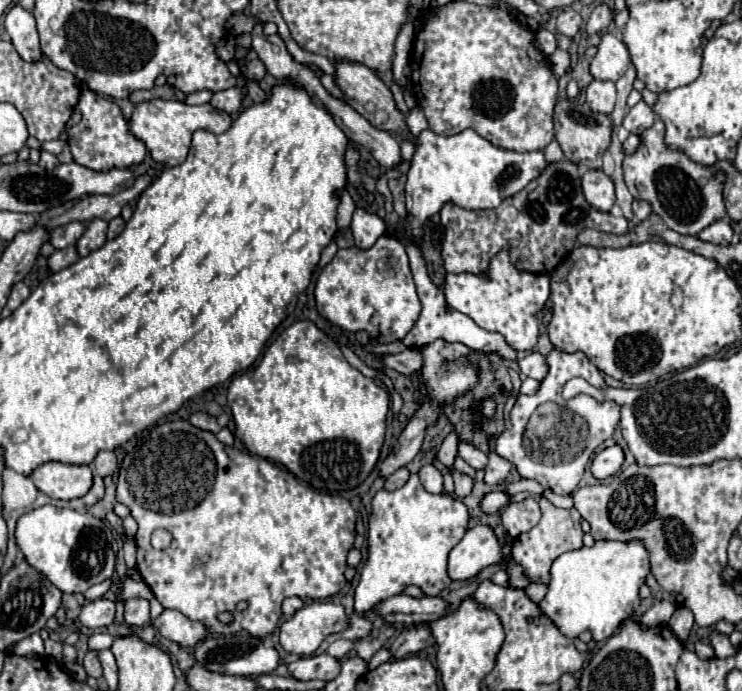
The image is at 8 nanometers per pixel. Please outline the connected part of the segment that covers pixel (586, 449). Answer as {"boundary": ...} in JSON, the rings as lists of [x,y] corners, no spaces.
{"boundary":[[[552,350],[546,356],[546,364],[548,374],[542,380],[538,392],[534,396],[518,396],[510,414],[512,428],[498,438],[496,452],[516,464],[518,474],[522,478],[536,480],[544,488],[566,496],[576,490],[594,450],[614,434],[620,422],[620,408],[614,402],[600,404],[598,400],[586,394],[580,394],[570,400],[562,398],[562,386],[566,384],[566,368],[570,376],[602,380],[598,368],[582,352],[566,354],[560,350]]]}

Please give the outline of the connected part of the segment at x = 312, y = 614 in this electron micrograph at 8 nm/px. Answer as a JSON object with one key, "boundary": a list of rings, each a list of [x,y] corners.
{"boundary":[[[312,602],[300,608],[280,626],[280,644],[286,652],[310,656],[330,634],[350,626],[350,618],[342,604]]]}

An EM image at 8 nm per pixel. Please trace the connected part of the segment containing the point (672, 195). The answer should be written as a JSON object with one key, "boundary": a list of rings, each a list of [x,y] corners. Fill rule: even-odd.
{"boundary":[[[656,118],[654,126],[648,128],[640,140],[640,148],[634,154],[624,156],[624,180],[634,198],[650,202],[664,224],[678,234],[696,236],[712,222],[726,218],[722,200],[722,174],[712,176],[710,168],[696,164],[684,152],[674,152],[668,148],[664,142],[664,124],[660,118]]]}

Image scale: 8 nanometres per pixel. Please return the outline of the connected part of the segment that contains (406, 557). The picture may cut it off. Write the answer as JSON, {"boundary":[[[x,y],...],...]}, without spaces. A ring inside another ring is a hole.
{"boundary":[[[412,474],[410,480],[394,492],[380,490],[372,500],[372,514],[368,522],[368,558],[360,568],[360,582],[354,594],[356,614],[364,616],[368,612],[374,612],[374,608],[382,600],[402,594],[406,586],[420,586],[426,596],[438,596],[452,582],[450,576],[446,574],[446,560],[448,552],[464,536],[466,526],[468,526],[468,510],[462,504],[462,500],[454,500],[448,494],[436,496],[426,492],[416,474]]]}

